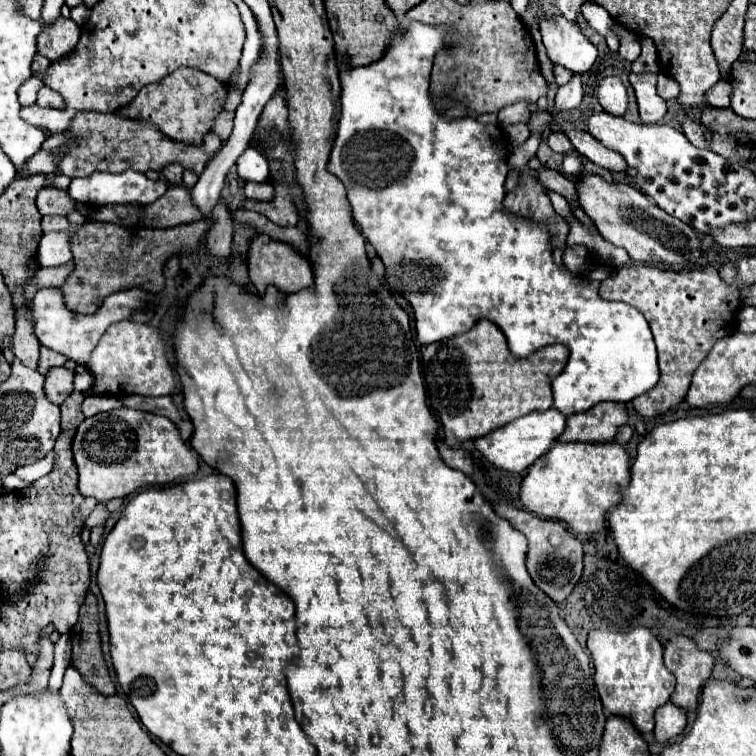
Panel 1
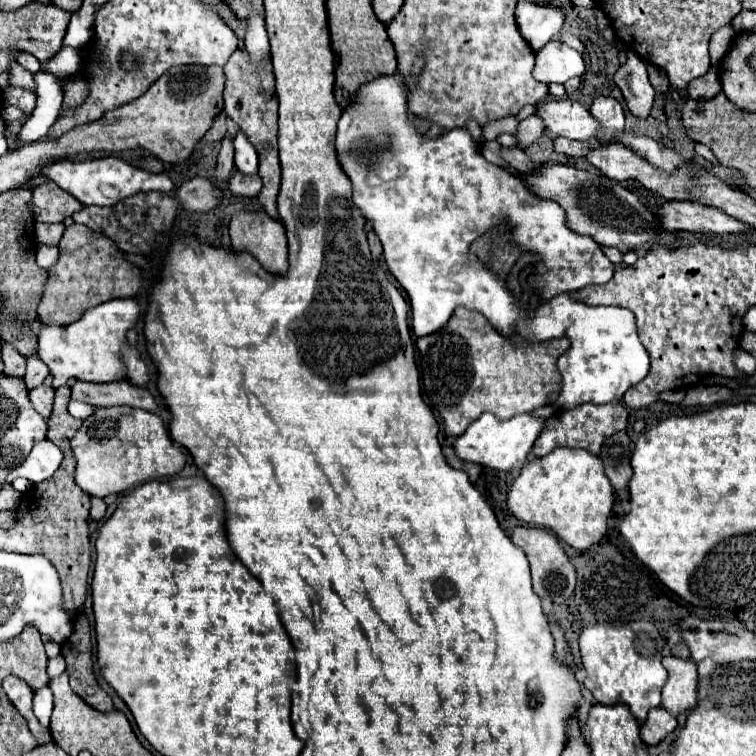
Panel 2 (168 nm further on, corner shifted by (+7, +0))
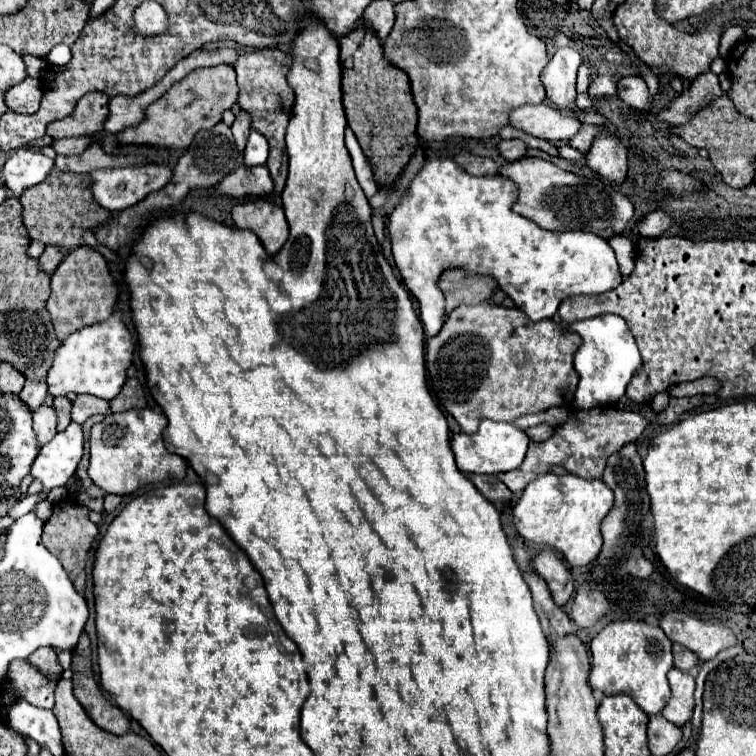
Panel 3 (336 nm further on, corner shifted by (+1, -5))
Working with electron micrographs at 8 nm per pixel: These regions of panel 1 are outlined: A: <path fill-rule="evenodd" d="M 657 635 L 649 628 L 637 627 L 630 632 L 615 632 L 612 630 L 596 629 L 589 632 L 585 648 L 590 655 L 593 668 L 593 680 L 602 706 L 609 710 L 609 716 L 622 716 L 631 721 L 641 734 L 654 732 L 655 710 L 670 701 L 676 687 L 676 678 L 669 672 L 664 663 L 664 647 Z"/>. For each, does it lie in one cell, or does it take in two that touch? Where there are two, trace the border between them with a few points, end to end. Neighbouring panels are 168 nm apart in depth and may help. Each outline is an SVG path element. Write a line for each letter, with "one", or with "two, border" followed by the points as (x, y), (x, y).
A: one

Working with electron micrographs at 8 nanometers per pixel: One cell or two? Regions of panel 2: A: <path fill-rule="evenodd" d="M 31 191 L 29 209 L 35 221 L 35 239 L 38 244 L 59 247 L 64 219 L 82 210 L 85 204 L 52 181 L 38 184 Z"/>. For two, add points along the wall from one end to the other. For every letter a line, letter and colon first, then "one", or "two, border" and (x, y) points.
A: two, border (35, 223), (49, 223), (62, 223)

